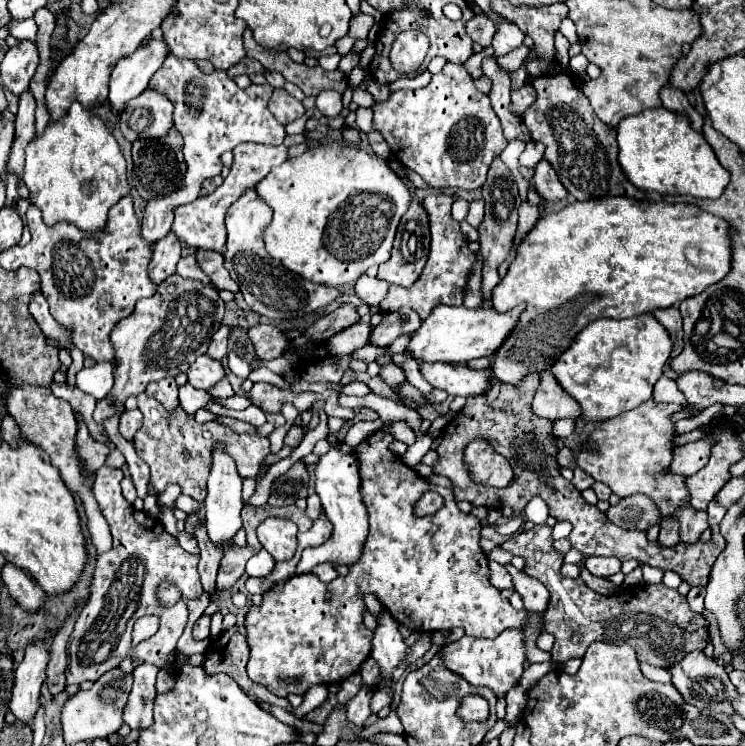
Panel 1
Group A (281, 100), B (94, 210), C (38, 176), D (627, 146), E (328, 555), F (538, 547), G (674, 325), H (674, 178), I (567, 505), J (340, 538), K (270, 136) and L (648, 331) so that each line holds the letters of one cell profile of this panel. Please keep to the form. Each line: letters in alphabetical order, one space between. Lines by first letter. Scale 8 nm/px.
A
B C
D H
E J
F
G
I
K
L

